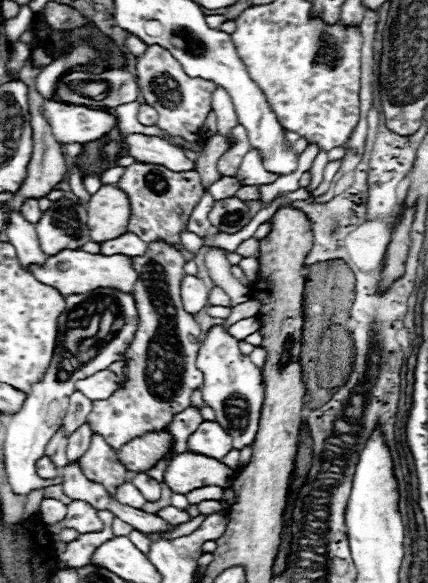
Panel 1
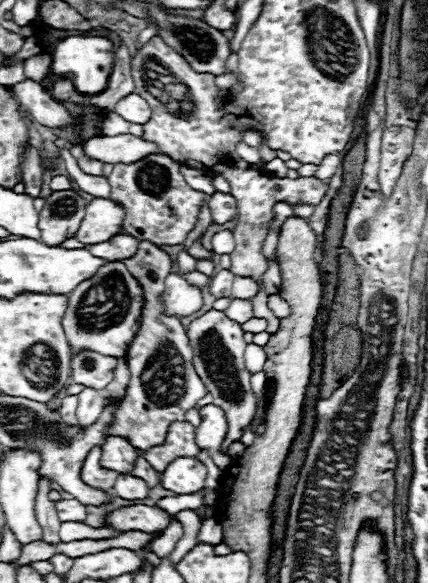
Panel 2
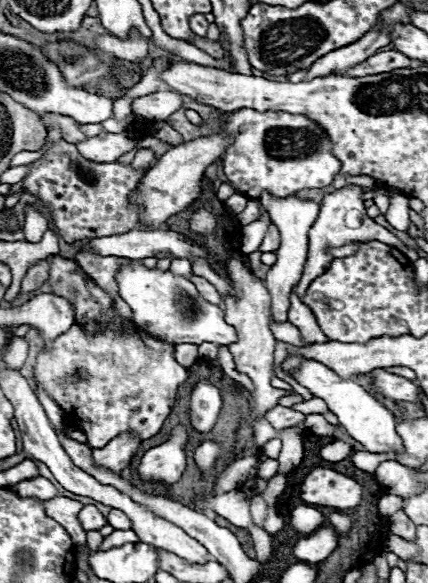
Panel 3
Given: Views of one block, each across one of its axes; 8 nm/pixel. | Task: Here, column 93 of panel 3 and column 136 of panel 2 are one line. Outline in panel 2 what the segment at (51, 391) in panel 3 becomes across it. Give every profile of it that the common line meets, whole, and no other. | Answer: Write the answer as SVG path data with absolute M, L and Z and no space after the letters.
M142 242L132 258L124 260L126 268L140 280L144 288L144 308L140 330L126 352L130 366L130 382L124 400L116 410L116 420L110 434L124 436L134 448L148 450L160 446L166 440L168 426L172 422L184 422L184 414L196 408L198 400L206 394L206 386L192 366L192 348L188 344L186 330L176 316L164 316L158 294L164 290L164 278L170 274L172 260L152 242Z

